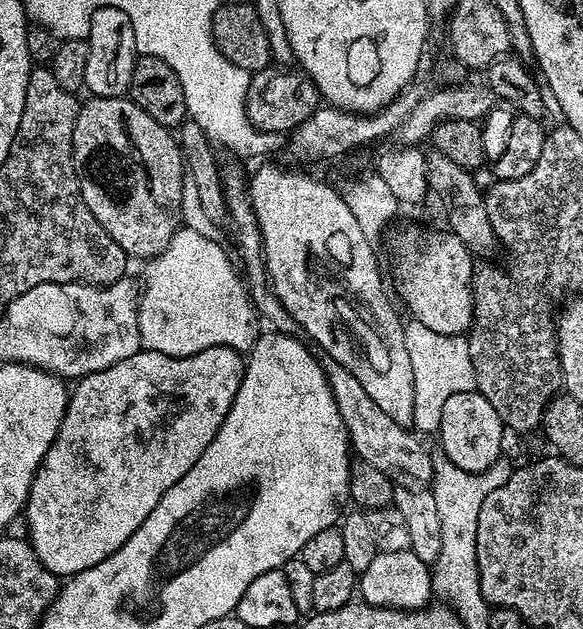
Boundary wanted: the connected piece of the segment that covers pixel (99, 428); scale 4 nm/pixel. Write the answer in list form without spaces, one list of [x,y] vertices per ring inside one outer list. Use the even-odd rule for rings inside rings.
[[[210,347],[203,349],[201,353],[193,353],[189,357],[173,357],[165,353],[141,349],[133,353],[133,357],[125,357],[125,361],[117,361],[109,369],[89,373],[78,380],[70,392],[65,417],[57,429],[57,437],[49,453],[45,453],[27,494],[25,508],[27,539],[37,553],[41,565],[45,565],[45,569],[49,569],[57,576],[70,577],[97,565],[97,561],[105,561],[105,557],[117,553],[117,549],[121,549],[121,545],[125,545],[125,541],[129,541],[129,537],[133,537],[133,533],[141,529],[145,517],[149,517],[149,513],[157,509],[157,501],[161,501],[161,497],[165,497],[165,493],[173,489],[173,485],[177,485],[177,481],[181,481],[181,477],[185,477],[185,473],[189,473],[193,465],[197,465],[197,457],[201,457],[209,441],[217,437],[221,429],[221,421],[225,421],[233,405],[233,399],[237,397],[237,389],[243,384],[244,366],[244,356],[231,347]]]

